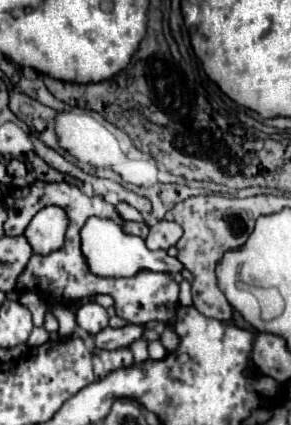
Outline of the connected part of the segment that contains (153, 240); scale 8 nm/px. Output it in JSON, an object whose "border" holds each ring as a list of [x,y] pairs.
{"border":[[[159,220],[157,224],[153,224],[149,228],[149,236],[147,236],[147,248],[151,250],[167,250],[171,246],[175,246],[179,242],[179,238],[183,236],[183,228],[177,222],[169,222],[169,220]]]}

